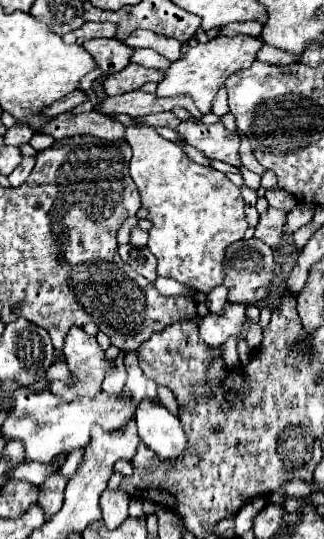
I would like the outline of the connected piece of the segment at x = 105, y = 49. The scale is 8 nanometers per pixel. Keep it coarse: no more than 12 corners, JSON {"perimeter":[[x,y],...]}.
{"perimeter":[[116,38],[88,40],[84,48],[96,68],[80,88],[97,109],[92,83],[126,68],[134,50]]}

